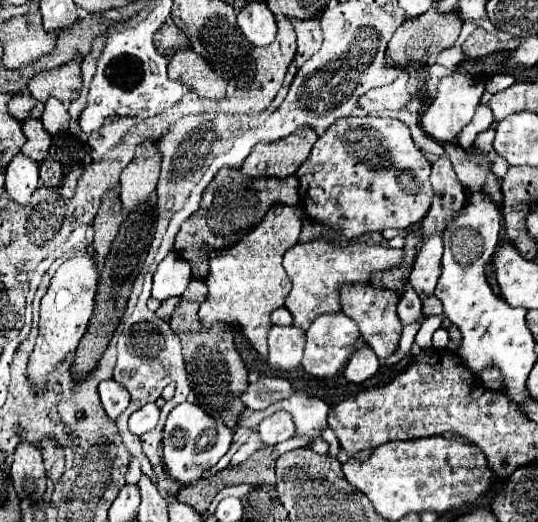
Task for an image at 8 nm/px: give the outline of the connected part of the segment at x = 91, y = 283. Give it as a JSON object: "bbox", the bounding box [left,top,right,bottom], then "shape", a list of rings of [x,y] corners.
{"bbox":[28,251,98,393],"shape":[[[78,251],[70,261],[62,263],[56,271],[56,275],[50,281],[50,287],[40,303],[40,333],[36,339],[36,347],[28,359],[28,379],[36,393],[44,391],[44,385],[48,381],[50,371],[56,369],[62,361],[72,361],[72,355],[86,333],[88,319],[94,309],[94,293],[98,283],[98,269],[88,255],[88,251]]]}

